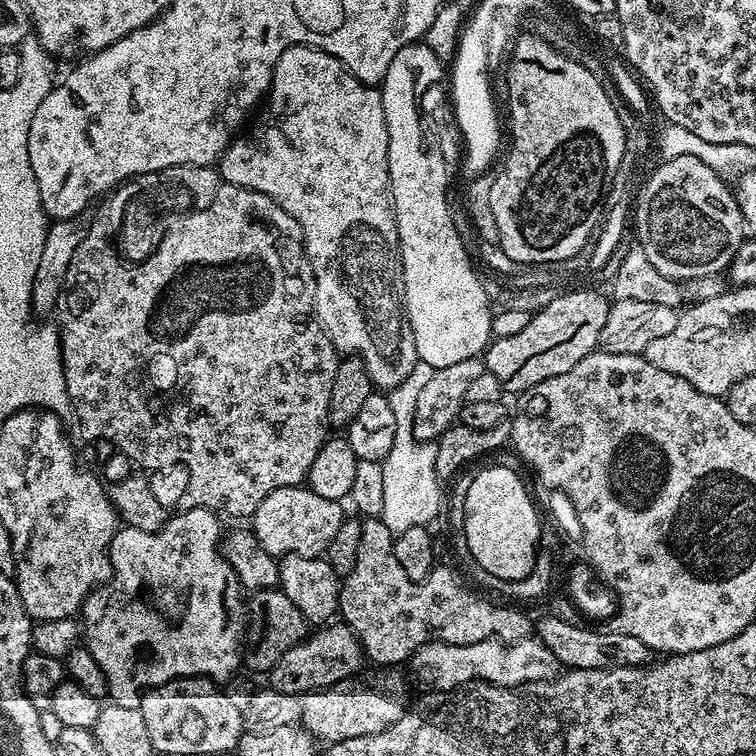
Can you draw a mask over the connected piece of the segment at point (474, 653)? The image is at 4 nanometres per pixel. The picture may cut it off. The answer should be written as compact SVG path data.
M539 639L483 640L473 644L424 644L410 661L416 667L416 676L428 688L451 690L477 680L500 684L504 688L519 688L522 684L536 684L540 680L556 680L561 675L560 659Z

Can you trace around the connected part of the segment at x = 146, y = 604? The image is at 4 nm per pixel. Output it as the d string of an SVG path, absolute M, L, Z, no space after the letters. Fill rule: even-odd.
M190 508L180 510L169 515L166 521L156 532L147 532L127 526L121 527L108 548L108 560L112 564L112 574L103 584L89 592L84 600L82 609L82 640L87 650L94 656L94 662L102 666L102 674L106 674L108 683L108 696L118 706L127 708L139 708L140 697L149 688L156 688L159 684L165 684L171 680L178 680L185 676L199 676L213 682L227 682L237 675L242 664L242 637L246 632L246 600L240 597L242 585L234 574L230 562L225 558L222 551L222 531L217 513L208 508Z

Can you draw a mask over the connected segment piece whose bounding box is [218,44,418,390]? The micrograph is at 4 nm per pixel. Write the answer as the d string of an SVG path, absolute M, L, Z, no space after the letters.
M295 44L290 46L278 58L272 70L272 87L268 89L264 113L260 116L256 128L248 133L237 135L228 149L220 155L218 171L223 183L249 188L250 191L261 197L269 196L282 211L296 219L298 227L304 231L304 248L308 251L308 260L312 263L314 283L314 311L316 319L324 333L332 340L337 353L359 356L368 367L368 373L373 385L380 390L391 390L398 387L414 370L418 363L416 343L412 328L408 325L408 318L404 310L404 271L400 261L400 239L396 229L396 213L392 210L392 198L388 183L388 131L386 130L386 110L382 110L380 88L371 84L364 84L344 63L321 48L311 48L309 44Z

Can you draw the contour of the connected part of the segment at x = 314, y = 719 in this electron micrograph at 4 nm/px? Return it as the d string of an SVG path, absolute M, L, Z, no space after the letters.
M344 682L339 686L321 688L315 692L305 692L300 696L302 714L298 721L301 728L325 745L337 744L346 738L362 738L386 730L406 711L404 700L392 692L380 688L367 688L357 682Z

